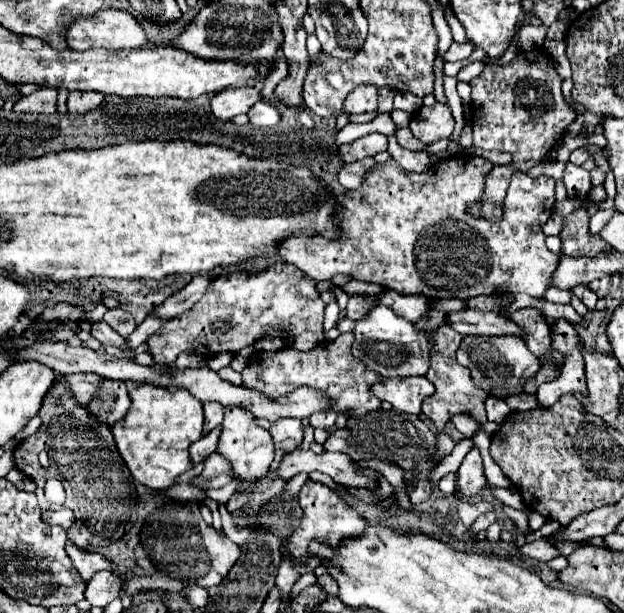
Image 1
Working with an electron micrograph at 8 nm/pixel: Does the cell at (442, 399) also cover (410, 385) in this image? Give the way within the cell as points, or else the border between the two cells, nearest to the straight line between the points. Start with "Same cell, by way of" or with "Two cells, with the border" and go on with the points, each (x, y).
Two cells, with the border (422, 412), (422, 403), (424, 403), (424, 399), (435, 393), (435, 387), (433, 386), (433, 383), (425, 376)

